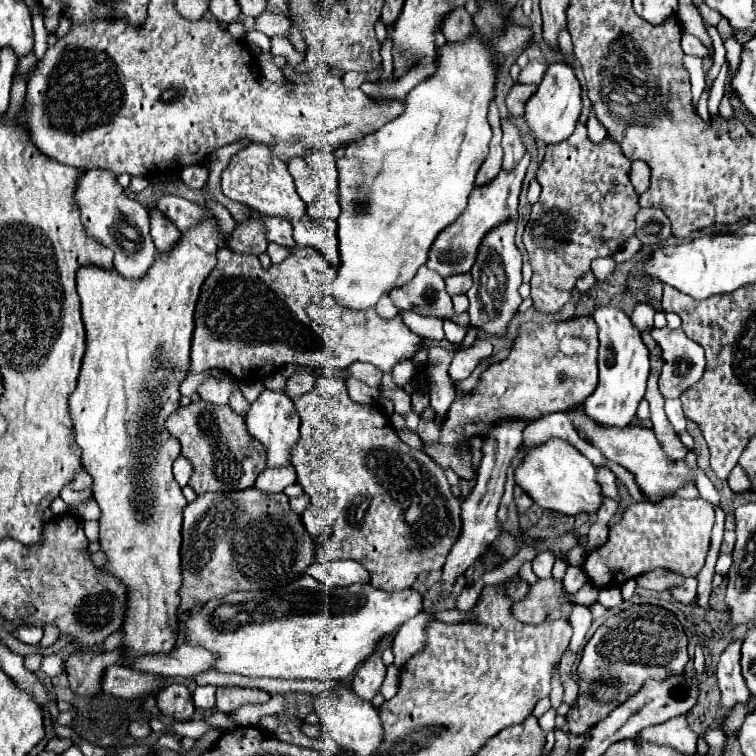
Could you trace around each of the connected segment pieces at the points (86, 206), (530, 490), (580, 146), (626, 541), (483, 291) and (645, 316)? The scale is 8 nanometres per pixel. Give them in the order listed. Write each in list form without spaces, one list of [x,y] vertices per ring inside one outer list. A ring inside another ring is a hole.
[[[109,170],[83,172],[77,180],[75,204],[81,212],[85,234],[115,252],[113,268],[123,278],[137,280],[147,274],[149,266],[155,262],[157,252],[149,234],[149,212],[139,202],[123,194],[123,188],[117,184],[117,178]]]
[[[559,438],[527,450],[523,464],[515,470],[515,480],[517,486],[521,486],[533,498],[534,503],[557,514],[563,512],[565,516],[591,516],[603,504],[603,492],[597,482],[595,466],[583,454],[579,454],[577,448]]]
[[[577,124],[577,130],[559,144],[549,144],[545,158],[535,174],[535,180],[541,184],[539,202],[531,210],[523,242],[533,266],[531,278],[531,300],[539,312],[559,312],[563,304],[571,298],[575,280],[591,270],[591,260],[599,256],[611,256],[621,248],[627,236],[635,232],[635,214],[639,210],[637,192],[629,182],[631,160],[625,158],[619,144],[605,138],[601,146],[593,144],[587,136],[587,128]]]
[[[667,500],[661,506],[631,504],[623,520],[609,530],[609,540],[587,554],[583,570],[599,588],[621,586],[643,572],[665,568],[681,576],[697,576],[705,564],[711,542],[713,512],[707,512],[703,500]]]
[[[505,222],[485,236],[475,266],[471,268],[471,276],[473,286],[467,290],[467,298],[471,302],[467,314],[471,318],[471,326],[487,332],[489,336],[505,338],[509,322],[513,320],[521,304],[521,252],[515,246],[515,222]]]
[[[637,304],[635,310],[633,310],[633,316],[629,316],[629,318],[631,318],[633,326],[643,332],[643,330],[651,330],[653,328],[653,314],[655,314],[655,310],[651,306]]]

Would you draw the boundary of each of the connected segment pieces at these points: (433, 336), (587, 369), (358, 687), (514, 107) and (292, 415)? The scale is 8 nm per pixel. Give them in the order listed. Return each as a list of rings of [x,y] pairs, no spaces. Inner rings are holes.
[[[403,312],[401,314],[403,324],[415,332],[417,336],[425,338],[425,340],[443,340],[443,320],[441,318],[433,318],[433,316],[421,316],[421,314],[413,314],[413,312]]]
[[[575,318],[575,320],[567,320],[567,322],[525,322],[519,328],[519,336],[515,338],[511,354],[503,362],[497,362],[491,368],[487,368],[481,374],[479,384],[473,388],[471,394],[467,394],[465,398],[457,398],[453,402],[453,406],[449,406],[445,420],[441,424],[439,438],[435,442],[423,442],[421,450],[425,454],[429,454],[429,458],[433,456],[433,462],[437,462],[441,468],[451,468],[459,478],[473,480],[477,476],[477,470],[473,466],[471,438],[473,436],[485,438],[489,426],[495,426],[509,418],[523,418],[525,422],[535,422],[547,414],[567,412],[573,406],[583,404],[585,398],[589,394],[593,394],[593,390],[597,386],[597,348],[599,348],[597,324],[593,318]],[[563,348],[569,348],[569,350],[575,348],[577,354],[565,356]],[[457,442],[467,444],[469,450],[459,452],[455,448]]]
[[[377,650],[359,670],[357,674],[353,676],[353,682],[351,682],[351,688],[353,692],[361,698],[361,700],[367,700],[371,702],[375,698],[375,694],[379,694],[379,688],[385,680],[385,664],[381,662],[381,652]]]
[[[515,84],[507,96],[507,108],[509,108],[509,114],[513,118],[517,116],[523,116],[525,112],[525,102],[533,96],[533,92],[537,90],[537,86],[533,84]]]
[[[263,390],[261,396],[251,404],[247,412],[247,430],[253,438],[257,438],[267,452],[267,468],[283,468],[291,464],[291,448],[299,440],[299,416],[293,402],[283,392]]]

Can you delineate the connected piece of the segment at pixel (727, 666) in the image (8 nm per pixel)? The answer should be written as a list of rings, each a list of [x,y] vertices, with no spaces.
[[[733,640],[721,654],[719,668],[717,668],[717,678],[721,688],[721,706],[727,710],[731,710],[737,704],[747,704],[751,696],[741,676],[739,650],[741,650],[741,640]]]

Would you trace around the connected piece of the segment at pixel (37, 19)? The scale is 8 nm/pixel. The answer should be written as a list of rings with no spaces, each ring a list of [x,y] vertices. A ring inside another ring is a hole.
[[[41,7],[32,12],[32,27],[34,35],[34,54],[37,62],[41,60],[48,48],[47,38],[49,33],[44,26],[44,16]]]

